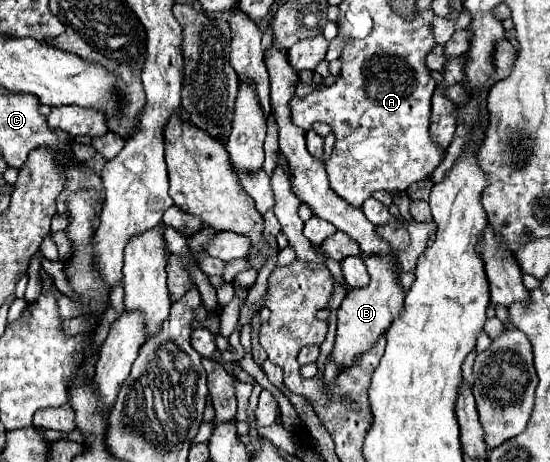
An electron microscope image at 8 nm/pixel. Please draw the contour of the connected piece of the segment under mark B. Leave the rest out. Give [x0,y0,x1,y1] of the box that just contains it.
[330,221,408,369]

